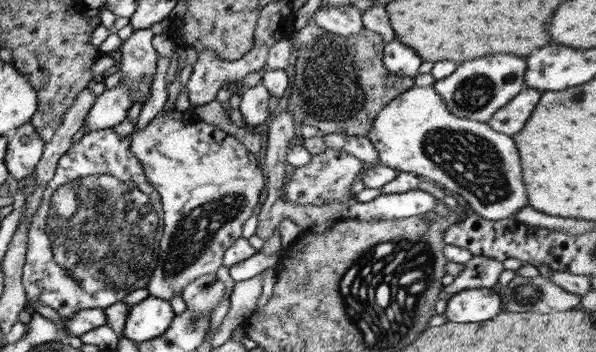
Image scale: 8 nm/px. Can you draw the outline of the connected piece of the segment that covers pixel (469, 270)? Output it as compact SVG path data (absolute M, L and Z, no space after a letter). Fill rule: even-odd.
M472 255L472 259L466 262L464 269L454 277L454 281L450 285L443 286L440 300L448 302L454 294L466 289L492 289L498 284L498 277L502 271L502 261L492 257Z

